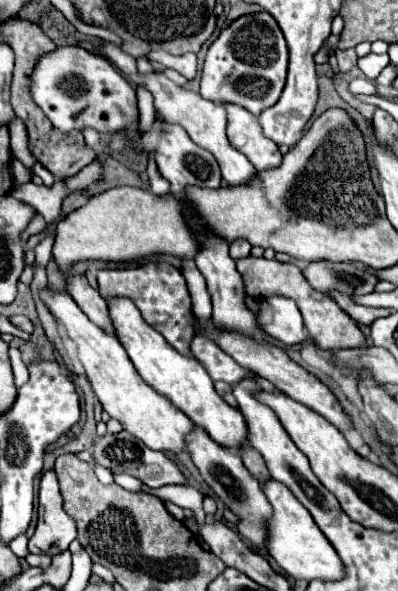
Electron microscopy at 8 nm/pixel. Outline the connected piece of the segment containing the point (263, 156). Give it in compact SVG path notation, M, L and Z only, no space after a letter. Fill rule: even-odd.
M224 103L224 107L228 113L226 133L230 145L244 153L258 171L276 167L276 159L282 159L282 155L274 141L264 137L256 117L236 103Z

